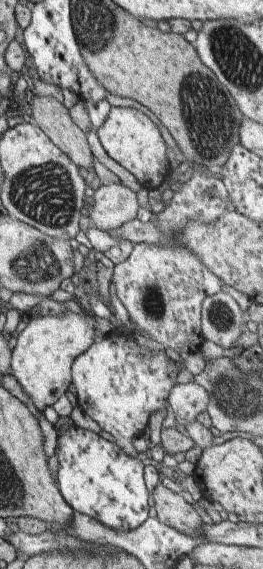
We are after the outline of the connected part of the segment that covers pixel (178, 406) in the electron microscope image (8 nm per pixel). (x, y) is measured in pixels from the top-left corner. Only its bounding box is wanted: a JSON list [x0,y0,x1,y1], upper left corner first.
[166,382,209,424]

